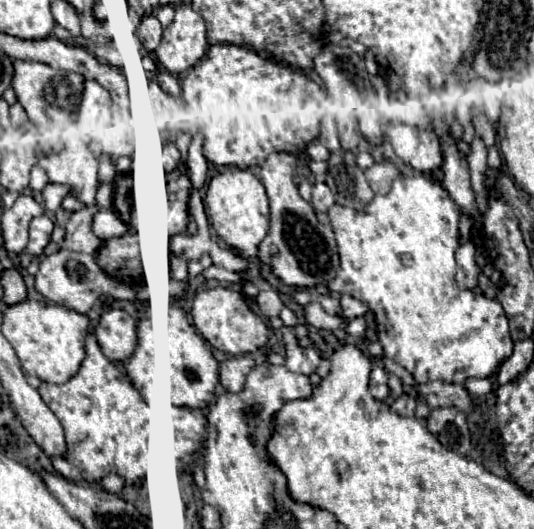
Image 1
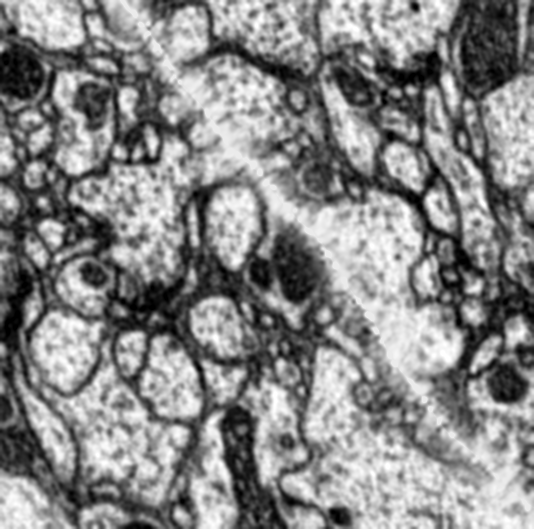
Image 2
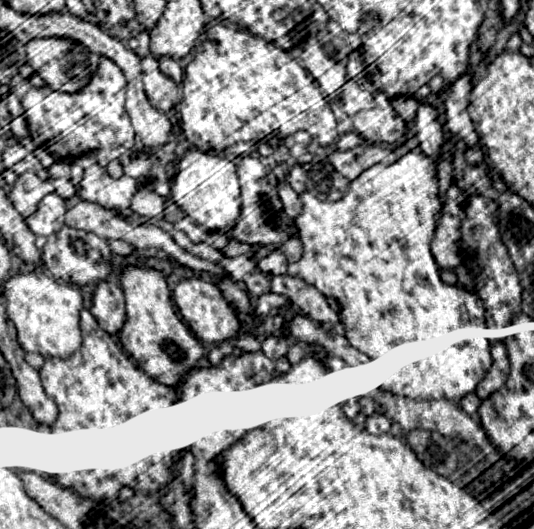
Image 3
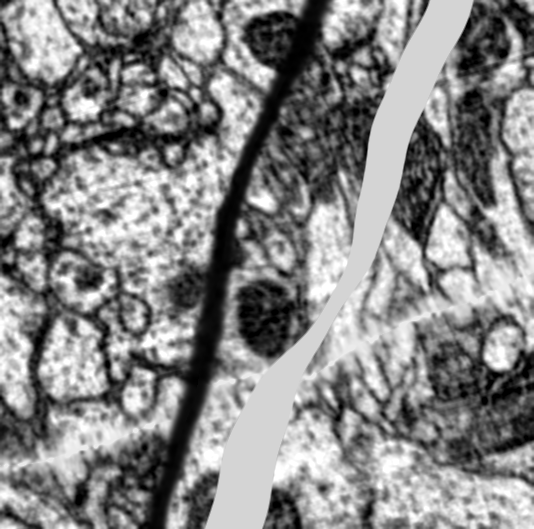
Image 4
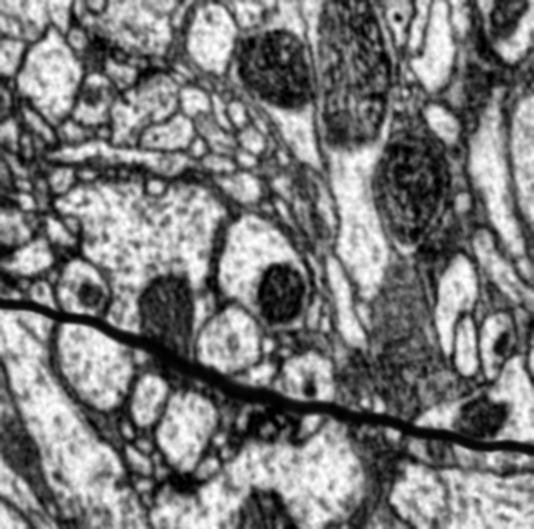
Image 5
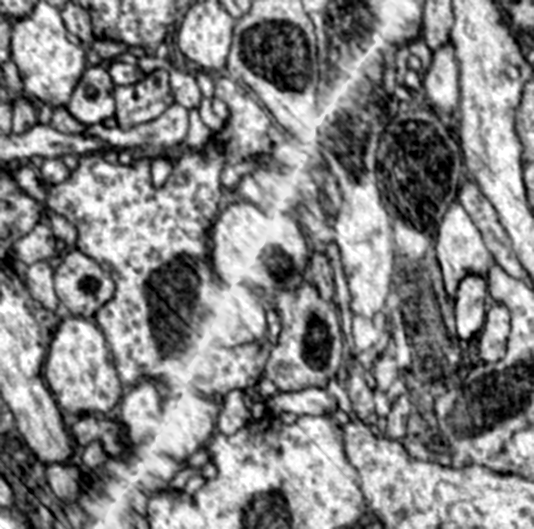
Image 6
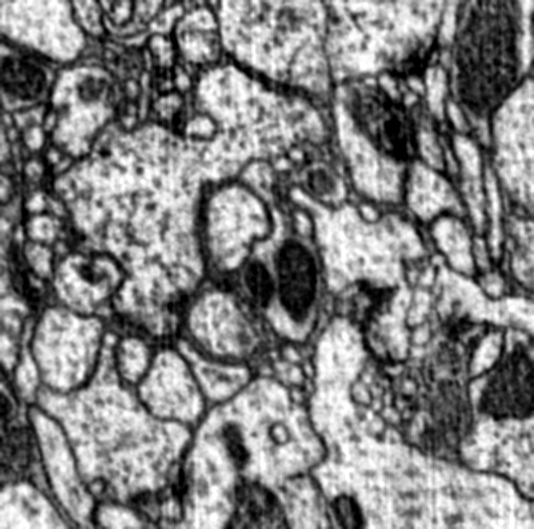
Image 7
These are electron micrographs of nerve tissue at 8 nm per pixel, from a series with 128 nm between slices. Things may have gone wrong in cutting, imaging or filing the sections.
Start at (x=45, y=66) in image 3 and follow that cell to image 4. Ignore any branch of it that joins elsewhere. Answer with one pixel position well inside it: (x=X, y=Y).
(x=83, y=103)

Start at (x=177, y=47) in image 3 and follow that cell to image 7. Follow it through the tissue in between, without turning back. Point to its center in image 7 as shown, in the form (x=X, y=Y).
(x=197, y=35)

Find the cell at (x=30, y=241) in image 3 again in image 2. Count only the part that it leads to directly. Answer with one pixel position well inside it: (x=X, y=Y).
(x=6, y=203)

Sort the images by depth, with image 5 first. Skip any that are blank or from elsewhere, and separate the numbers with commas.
5, 6, 4, 7, 2, 1, 3

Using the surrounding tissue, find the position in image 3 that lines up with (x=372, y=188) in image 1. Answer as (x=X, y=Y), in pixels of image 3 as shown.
(x=347, y=177)

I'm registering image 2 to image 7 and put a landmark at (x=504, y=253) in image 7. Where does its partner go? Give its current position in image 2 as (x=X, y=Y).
(x=499, y=248)

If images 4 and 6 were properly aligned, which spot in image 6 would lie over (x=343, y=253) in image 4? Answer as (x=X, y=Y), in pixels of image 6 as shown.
(x=371, y=252)

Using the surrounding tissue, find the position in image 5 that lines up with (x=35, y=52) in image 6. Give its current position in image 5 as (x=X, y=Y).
(x=35, y=58)

